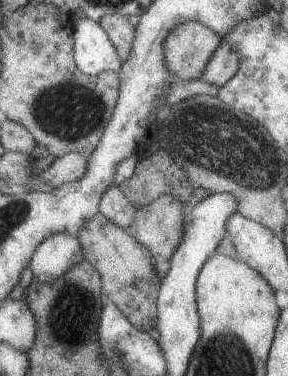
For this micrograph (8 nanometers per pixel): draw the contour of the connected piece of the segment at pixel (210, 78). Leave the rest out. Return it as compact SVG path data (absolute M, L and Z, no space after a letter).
M221 42L219 46L212 52L209 62L205 64L205 70L201 72L201 80L213 86L221 86L225 84L237 72L239 66L239 56L237 52Z

